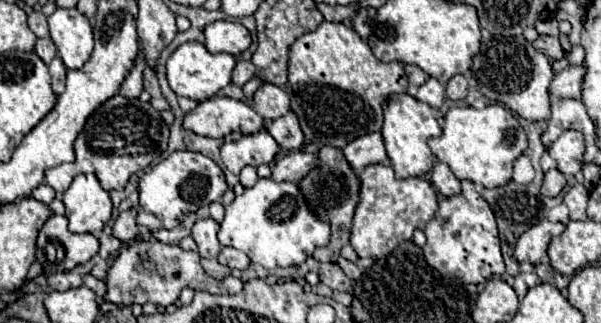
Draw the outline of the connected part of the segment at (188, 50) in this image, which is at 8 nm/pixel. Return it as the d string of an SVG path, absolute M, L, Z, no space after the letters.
M186 42L186 44L178 46L172 52L172 56L166 60L166 78L168 78L170 88L178 96L186 96L190 100L202 102L202 100L214 96L220 88L230 84L234 66L236 66L234 56L230 56L230 54L210 54L204 44Z

